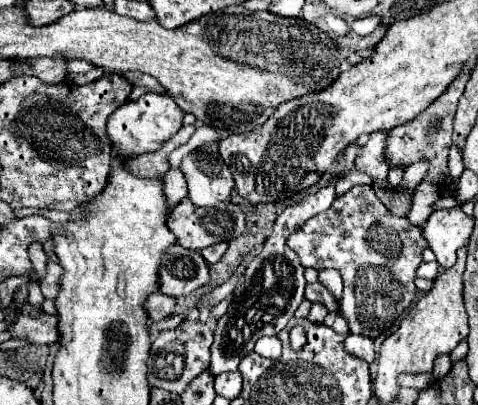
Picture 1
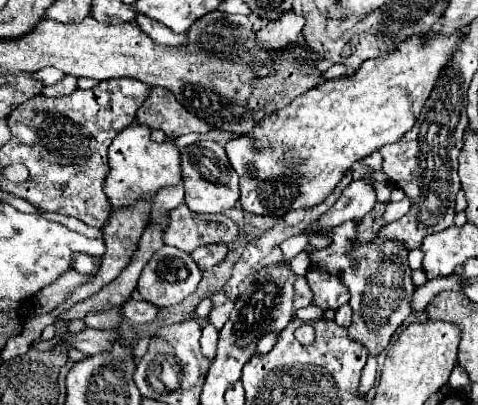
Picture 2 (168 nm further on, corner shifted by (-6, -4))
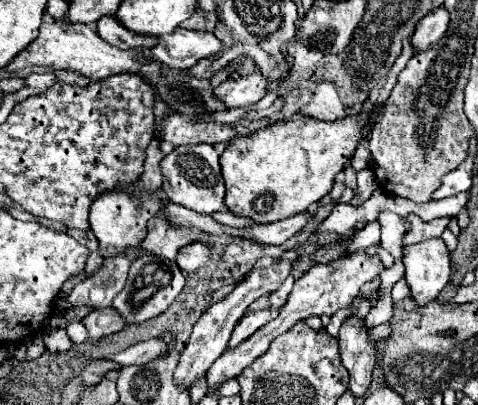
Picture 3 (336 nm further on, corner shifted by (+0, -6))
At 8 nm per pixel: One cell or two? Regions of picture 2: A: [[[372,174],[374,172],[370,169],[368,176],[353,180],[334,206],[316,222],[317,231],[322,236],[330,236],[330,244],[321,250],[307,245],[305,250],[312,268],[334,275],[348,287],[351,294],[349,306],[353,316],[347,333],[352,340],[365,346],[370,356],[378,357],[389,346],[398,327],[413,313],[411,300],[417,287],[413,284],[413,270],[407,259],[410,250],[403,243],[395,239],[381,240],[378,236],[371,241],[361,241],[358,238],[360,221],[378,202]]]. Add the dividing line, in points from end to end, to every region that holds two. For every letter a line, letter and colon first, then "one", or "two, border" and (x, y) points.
A: two, border (359, 221), (347, 220), (331, 228), (323, 228), (319, 231)

